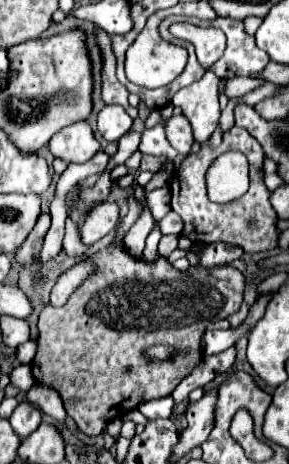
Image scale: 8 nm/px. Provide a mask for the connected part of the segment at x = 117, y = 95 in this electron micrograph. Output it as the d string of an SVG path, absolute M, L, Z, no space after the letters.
M104 30L98 32L98 44L100 44L102 56L104 56L104 70L102 70L102 78L104 78L102 96L104 96L104 102L124 106L130 117L136 119L138 108L128 106L128 90L116 78L116 60L114 60L114 54L110 50L110 36Z

